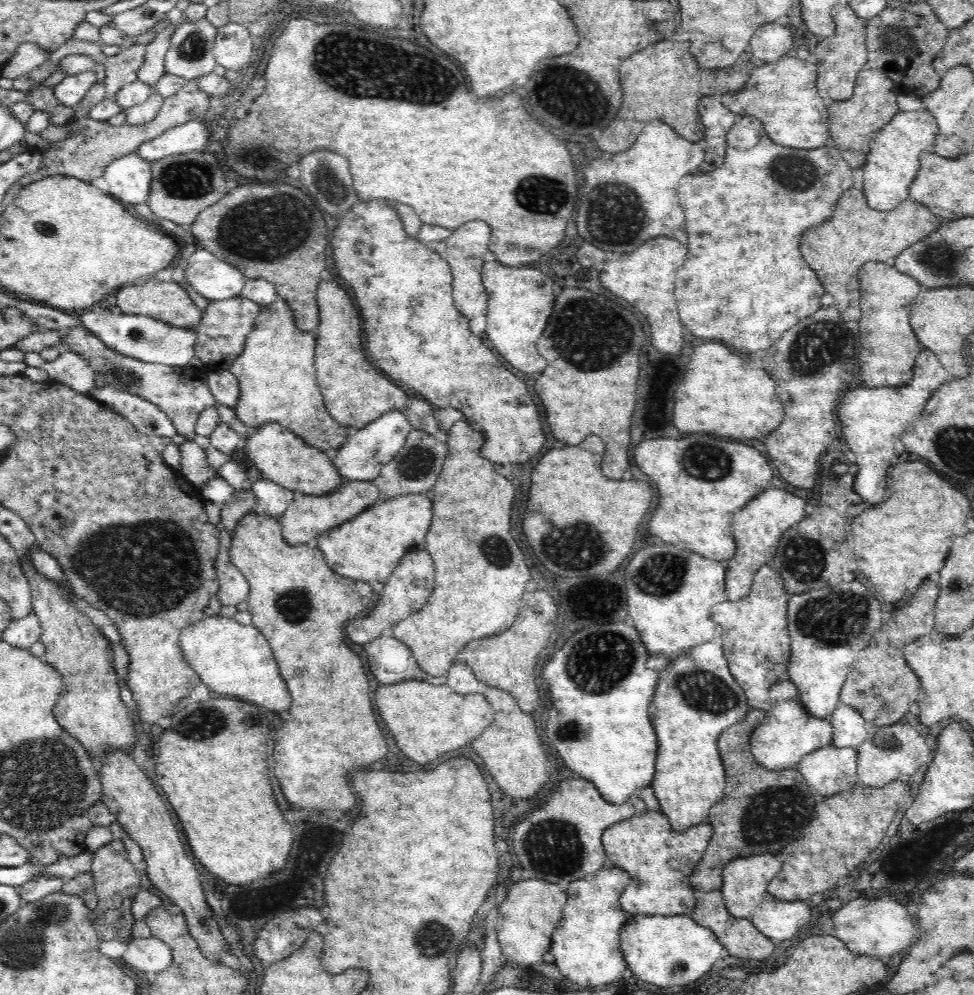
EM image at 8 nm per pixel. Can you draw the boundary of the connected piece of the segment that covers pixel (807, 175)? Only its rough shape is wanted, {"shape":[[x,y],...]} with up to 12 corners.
{"shape":[[753,117],[680,181],[682,324],[740,352],[820,307],[798,250],[852,189]]}

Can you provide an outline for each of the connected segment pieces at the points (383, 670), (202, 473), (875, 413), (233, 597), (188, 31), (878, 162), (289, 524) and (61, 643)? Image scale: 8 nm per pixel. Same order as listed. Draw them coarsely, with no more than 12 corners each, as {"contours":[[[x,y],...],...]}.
{"contours":[[[380,636],[364,648],[380,684],[426,682],[411,650]],[[194,441],[179,444],[181,474],[201,489],[217,474]],[[918,354],[900,388],[850,390],[838,404],[863,502],[886,494],[890,438],[950,380]],[[220,527],[214,559],[221,606],[247,600],[249,582],[229,557],[233,532]],[[178,7],[178,21],[164,71],[185,79],[211,74],[217,28],[206,18],[185,22]],[[922,108],[899,110],[871,136],[862,166],[870,208],[910,198],[920,153],[938,131]],[[372,481],[322,496],[293,491],[284,540],[304,547],[379,501]],[[21,566],[58,724],[102,764],[138,737],[108,638]]]}

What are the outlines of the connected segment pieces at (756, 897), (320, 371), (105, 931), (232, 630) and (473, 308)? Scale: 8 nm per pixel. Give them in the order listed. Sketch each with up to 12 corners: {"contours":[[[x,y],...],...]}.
{"contours":[[[748,856],[723,868],[728,912],[748,918],[780,872],[778,856]],[[316,294],[315,369],[328,414],[362,430],[409,404],[366,360],[355,302]],[[123,841],[94,852],[101,940],[131,941],[140,876]],[[219,614],[180,633],[210,690],[282,712],[288,688],[254,625]],[[472,220],[445,240],[454,305],[479,336],[491,228]]]}

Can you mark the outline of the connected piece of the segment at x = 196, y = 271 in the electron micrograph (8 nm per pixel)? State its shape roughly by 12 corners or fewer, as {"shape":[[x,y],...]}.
{"shape":[[197,248],[186,279],[207,300],[241,295],[247,279],[212,252]]}

